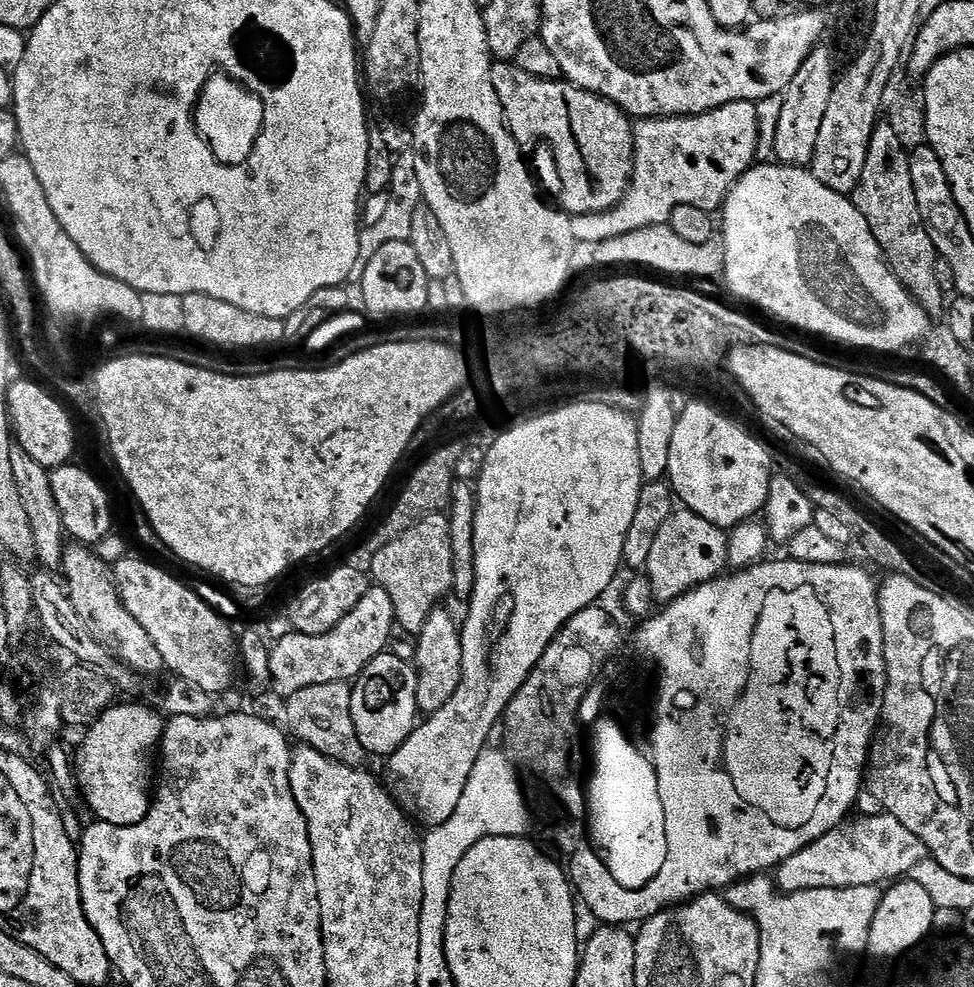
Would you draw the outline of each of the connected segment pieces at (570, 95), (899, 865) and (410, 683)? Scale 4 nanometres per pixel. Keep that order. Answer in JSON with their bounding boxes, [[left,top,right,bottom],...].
[[492,62,636,216],[774,814,929,893],[352,650,418,758]]

